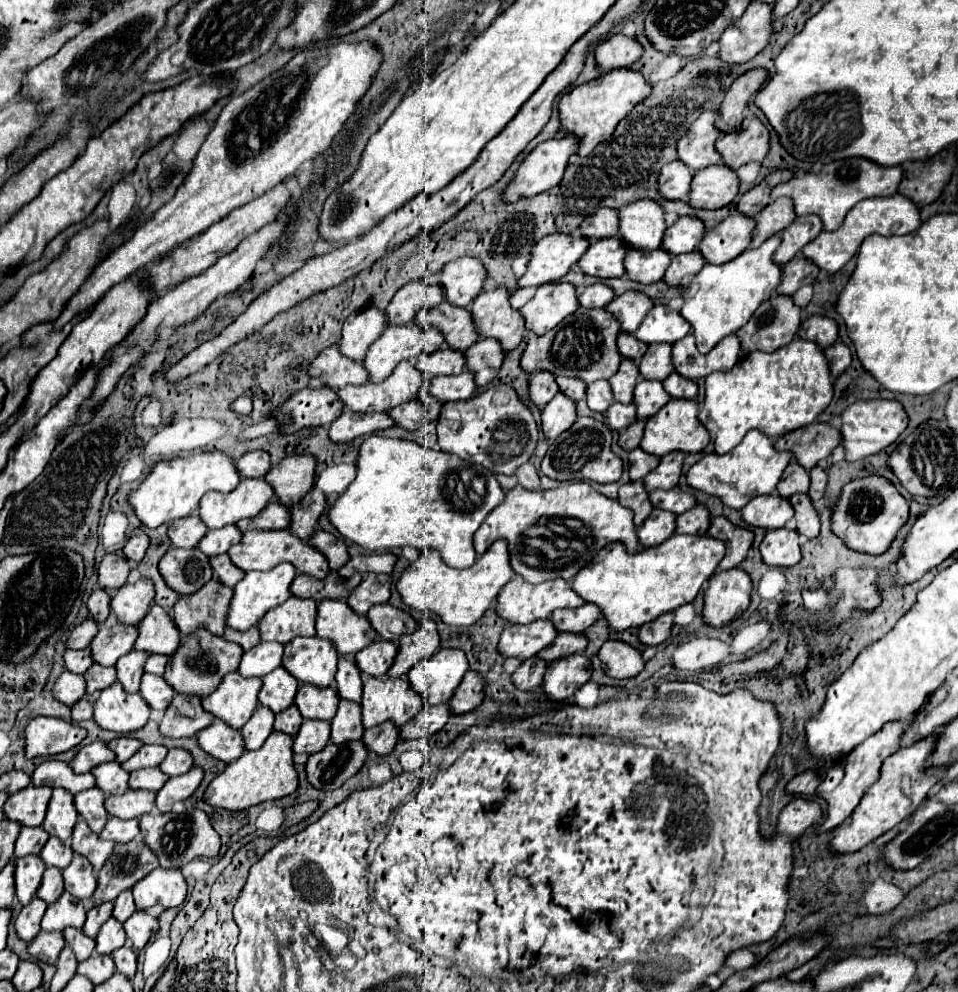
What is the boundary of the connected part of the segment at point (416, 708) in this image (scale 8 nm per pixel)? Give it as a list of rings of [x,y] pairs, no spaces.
[[[363,675],[361,709],[365,729],[371,729],[385,721],[401,727],[423,709],[423,699],[417,691],[411,689],[405,677],[389,679]]]

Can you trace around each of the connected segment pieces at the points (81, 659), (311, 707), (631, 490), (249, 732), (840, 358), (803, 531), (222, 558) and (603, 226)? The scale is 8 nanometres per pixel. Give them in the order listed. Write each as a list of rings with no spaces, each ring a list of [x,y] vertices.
[[[67,649],[65,655],[63,655],[63,661],[65,661],[65,669],[67,669],[67,671],[73,671],[73,673],[77,673],[77,675],[83,675],[83,673],[93,665],[87,649],[81,649],[81,651]]]
[[[303,685],[297,689],[295,705],[303,719],[321,719],[331,721],[335,717],[339,697],[333,687],[319,689],[313,685]]]
[[[631,481],[627,485],[621,485],[619,489],[619,497],[617,501],[633,511],[633,523],[635,527],[639,527],[649,515],[651,515],[651,503],[647,499],[647,491],[643,487],[643,481]]]
[[[257,707],[255,713],[251,715],[251,719],[243,725],[241,735],[243,735],[243,743],[247,751],[259,749],[265,739],[271,735],[271,723],[273,723],[273,711],[267,711],[267,707]]]
[[[837,341],[831,347],[827,347],[823,353],[825,353],[827,361],[829,361],[829,371],[831,371],[833,379],[837,379],[849,367],[849,363],[851,363],[851,351],[841,341]]]
[[[793,495],[789,503],[793,505],[793,511],[795,511],[795,521],[797,521],[795,531],[799,535],[805,535],[807,539],[817,537],[819,535],[819,513],[815,511],[811,499],[807,495]]]
[[[227,553],[217,555],[217,557],[211,557],[209,563],[211,563],[211,569],[213,569],[213,579],[217,579],[219,583],[223,583],[225,587],[233,587],[245,575],[241,569],[237,569],[229,561],[229,555]]]
[[[603,207],[597,213],[593,213],[593,215],[583,219],[583,223],[579,225],[579,235],[589,239],[589,241],[615,237],[617,235],[617,227],[619,227],[617,211]]]

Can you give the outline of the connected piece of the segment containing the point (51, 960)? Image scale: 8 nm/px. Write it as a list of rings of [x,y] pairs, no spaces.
[[[39,933],[31,943],[29,943],[29,955],[33,955],[37,961],[55,965],[61,949],[65,947],[63,935],[61,933]]]

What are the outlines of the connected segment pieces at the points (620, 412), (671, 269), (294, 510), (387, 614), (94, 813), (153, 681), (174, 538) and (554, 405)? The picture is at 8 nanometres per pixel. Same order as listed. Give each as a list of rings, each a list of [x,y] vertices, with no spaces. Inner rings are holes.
[[[613,403],[607,411],[605,411],[605,417],[607,417],[607,425],[611,427],[611,431],[621,431],[625,427],[629,427],[631,423],[635,423],[635,405],[629,403],[629,405],[623,405],[623,403]]]
[[[697,251],[683,253],[683,255],[675,255],[671,259],[671,265],[667,267],[667,271],[663,275],[663,281],[669,287],[677,287],[685,275],[699,273],[703,269],[703,265],[705,265],[705,261],[701,259],[701,255]]]
[[[315,487],[299,503],[291,507],[289,531],[299,539],[309,539],[317,525],[319,515],[325,511],[325,495]]]
[[[387,603],[371,607],[371,611],[367,613],[367,619],[369,619],[371,627],[379,633],[379,637],[385,639],[385,641],[395,641],[395,643],[399,641],[399,637],[391,635],[389,629],[387,629],[393,619],[403,619],[403,621],[405,621],[405,633],[411,633],[411,631],[413,631],[413,621],[411,621],[411,617],[407,617],[407,613],[395,609],[395,607],[387,605]]]
[[[97,787],[87,789],[87,791],[81,791],[73,799],[75,809],[87,821],[87,825],[91,827],[91,831],[95,831],[95,833],[99,833],[105,827],[107,819],[109,819],[107,811],[103,807],[103,801],[105,801],[105,795]]]
[[[149,673],[143,675],[139,693],[147,701],[147,705],[157,711],[165,711],[175,695],[171,687],[165,683],[165,679],[161,679],[159,675],[149,675]]]
[[[197,515],[177,519],[177,521],[169,523],[169,529],[167,529],[171,545],[183,547],[183,549],[193,549],[205,533],[207,533],[207,527],[203,525],[203,521]]]
[[[557,393],[541,411],[541,431],[547,441],[553,441],[559,433],[567,431],[575,419],[575,401],[567,399],[563,393]]]

